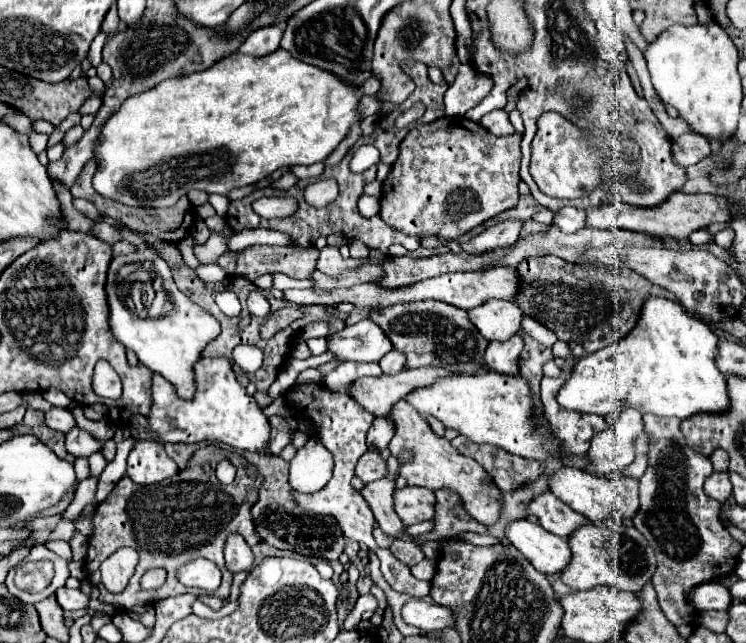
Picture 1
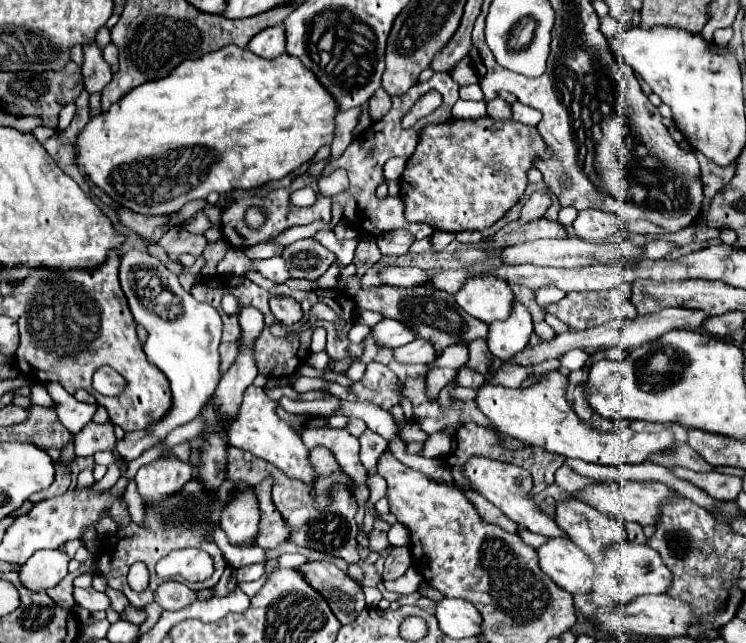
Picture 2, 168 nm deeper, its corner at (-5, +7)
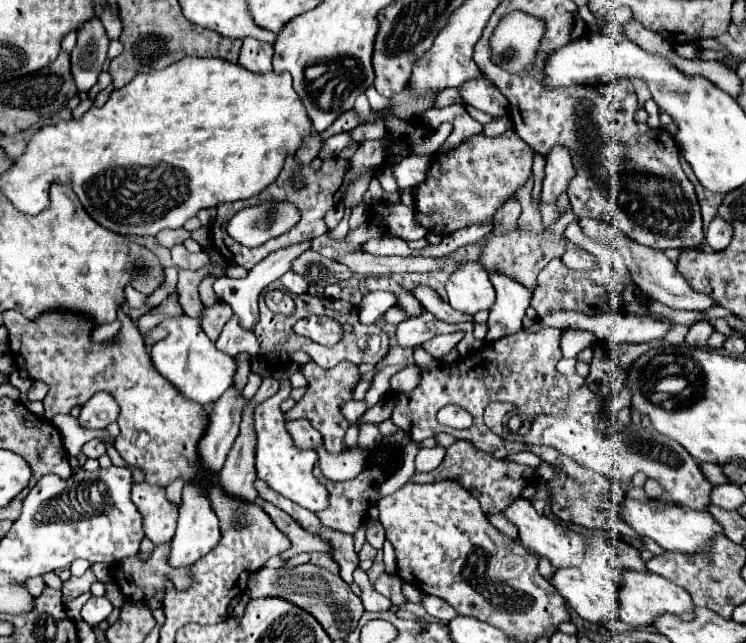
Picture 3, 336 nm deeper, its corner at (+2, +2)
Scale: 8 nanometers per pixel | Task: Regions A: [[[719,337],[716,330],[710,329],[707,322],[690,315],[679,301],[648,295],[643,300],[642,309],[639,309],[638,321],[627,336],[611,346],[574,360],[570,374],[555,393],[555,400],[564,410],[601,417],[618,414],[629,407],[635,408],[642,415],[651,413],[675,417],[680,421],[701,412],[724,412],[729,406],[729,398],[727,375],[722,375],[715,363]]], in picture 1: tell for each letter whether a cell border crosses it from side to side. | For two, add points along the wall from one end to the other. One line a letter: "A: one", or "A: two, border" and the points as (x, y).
A: one

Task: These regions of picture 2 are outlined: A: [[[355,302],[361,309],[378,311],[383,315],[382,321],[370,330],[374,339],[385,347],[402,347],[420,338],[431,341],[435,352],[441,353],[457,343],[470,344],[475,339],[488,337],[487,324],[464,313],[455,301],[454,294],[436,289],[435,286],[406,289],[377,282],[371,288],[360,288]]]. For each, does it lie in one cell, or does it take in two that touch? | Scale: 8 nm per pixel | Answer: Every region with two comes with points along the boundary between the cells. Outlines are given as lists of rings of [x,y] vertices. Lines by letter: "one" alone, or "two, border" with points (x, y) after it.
A: two, border (384, 318), (400, 320), (416, 333), (417, 338)

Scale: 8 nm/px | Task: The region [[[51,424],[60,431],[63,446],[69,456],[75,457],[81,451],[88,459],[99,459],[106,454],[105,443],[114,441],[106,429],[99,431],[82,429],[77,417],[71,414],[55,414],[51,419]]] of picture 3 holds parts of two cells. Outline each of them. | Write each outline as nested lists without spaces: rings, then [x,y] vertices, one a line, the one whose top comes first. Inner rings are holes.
[[[55,414],[51,419],[51,424],[54,424],[60,431],[63,446],[69,456],[75,457],[79,454],[82,451],[82,446],[91,439],[100,439],[109,443],[114,441],[106,429],[99,431],[82,429],[77,417],[71,416],[71,414]]]
[[[91,439],[84,446],[82,446],[82,451],[84,452],[86,458],[101,458],[103,454],[106,454],[106,445],[105,441],[102,441],[100,439]]]

